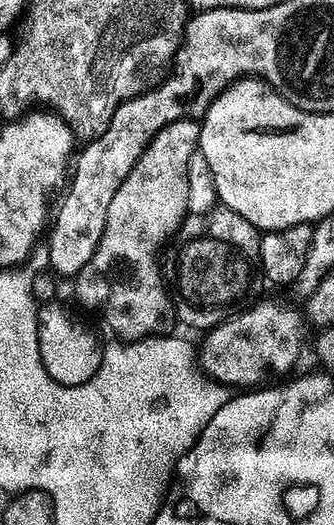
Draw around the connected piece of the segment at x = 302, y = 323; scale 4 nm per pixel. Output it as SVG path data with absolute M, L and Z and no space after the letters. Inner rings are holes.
M265 299L253 306L246 306L230 316L223 323L212 327L199 345L197 363L200 370L213 382L231 389L251 389L259 384L269 373L281 375L287 372L299 359L309 323L304 310L287 301Z

